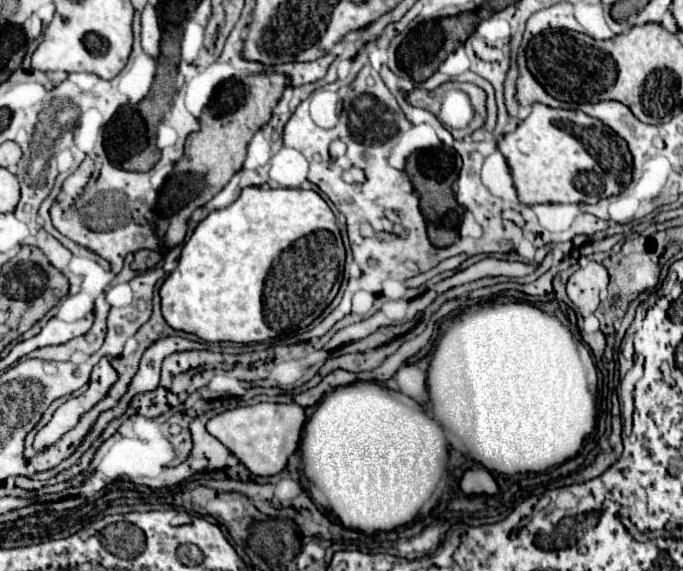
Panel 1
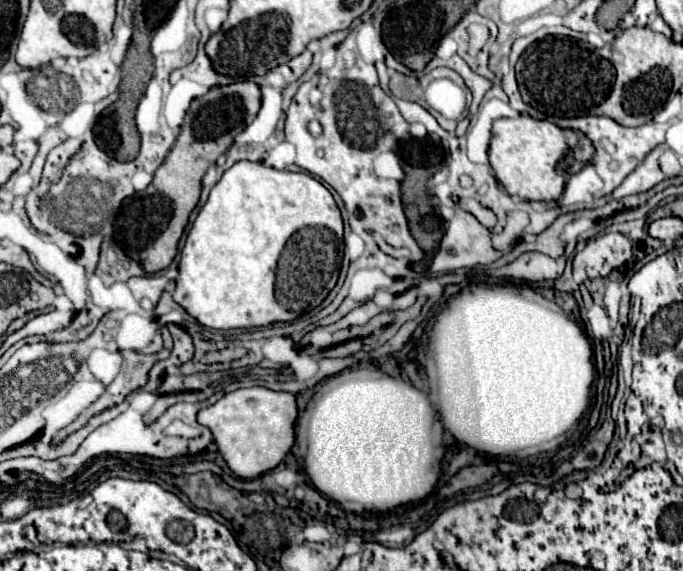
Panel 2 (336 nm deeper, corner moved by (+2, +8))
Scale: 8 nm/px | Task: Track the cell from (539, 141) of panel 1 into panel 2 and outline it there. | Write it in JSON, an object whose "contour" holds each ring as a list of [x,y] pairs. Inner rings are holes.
{"contour":[[[519,114],[517,118],[499,118],[493,122],[489,164],[503,188],[521,200],[559,200],[567,178],[579,172],[591,158],[593,146],[581,132],[561,130],[551,122],[535,120],[529,114]]]}

